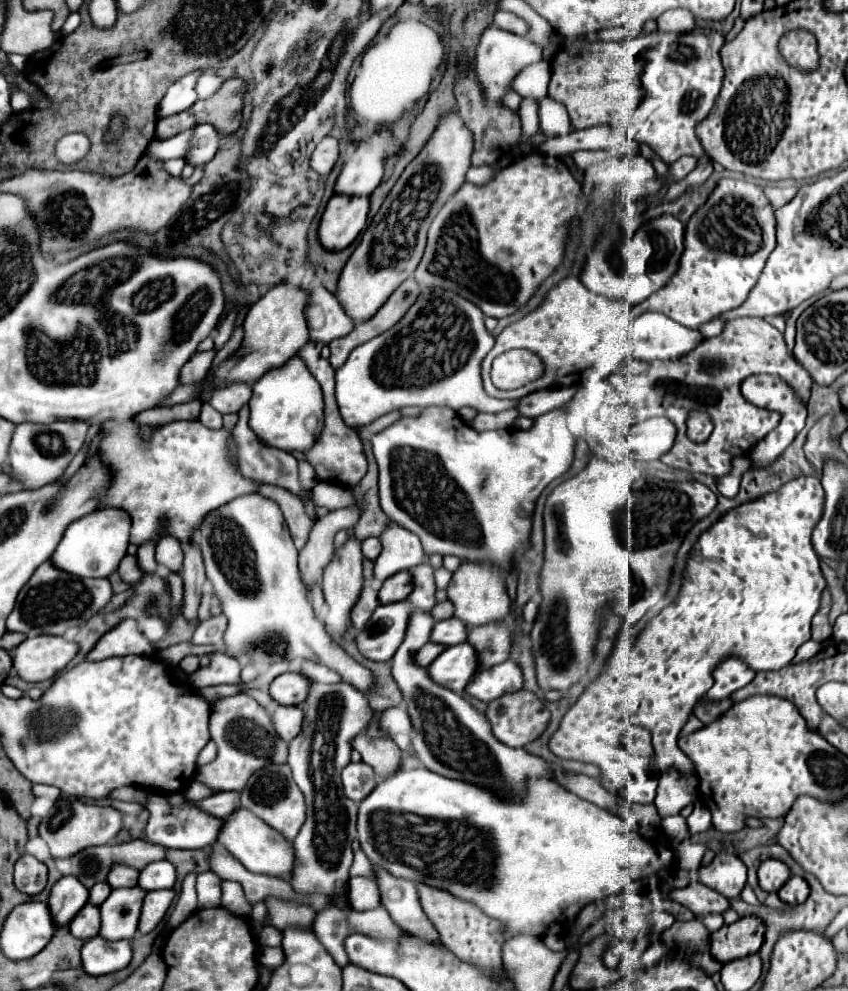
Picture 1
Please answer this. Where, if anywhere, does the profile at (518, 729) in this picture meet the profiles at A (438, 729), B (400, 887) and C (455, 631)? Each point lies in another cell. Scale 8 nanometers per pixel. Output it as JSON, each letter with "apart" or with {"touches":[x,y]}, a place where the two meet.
{"A":{"touches":[497,738]},"B":"apart","C":"apart"}

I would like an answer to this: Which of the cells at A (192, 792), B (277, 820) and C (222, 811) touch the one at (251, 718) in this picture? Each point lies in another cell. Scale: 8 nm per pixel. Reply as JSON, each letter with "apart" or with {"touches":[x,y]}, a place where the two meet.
{"A":{"touches":[204,785]},"B":{"touches":[261,768]},"C":{"touches":[228,790]}}

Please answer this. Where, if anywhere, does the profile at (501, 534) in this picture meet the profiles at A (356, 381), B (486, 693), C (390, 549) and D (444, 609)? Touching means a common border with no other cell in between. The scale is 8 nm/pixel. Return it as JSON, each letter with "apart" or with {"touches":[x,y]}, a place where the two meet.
{"A":{"touches":[440,405]},"B":"apart","C":{"touches":[414,533]},"D":"apart"}

